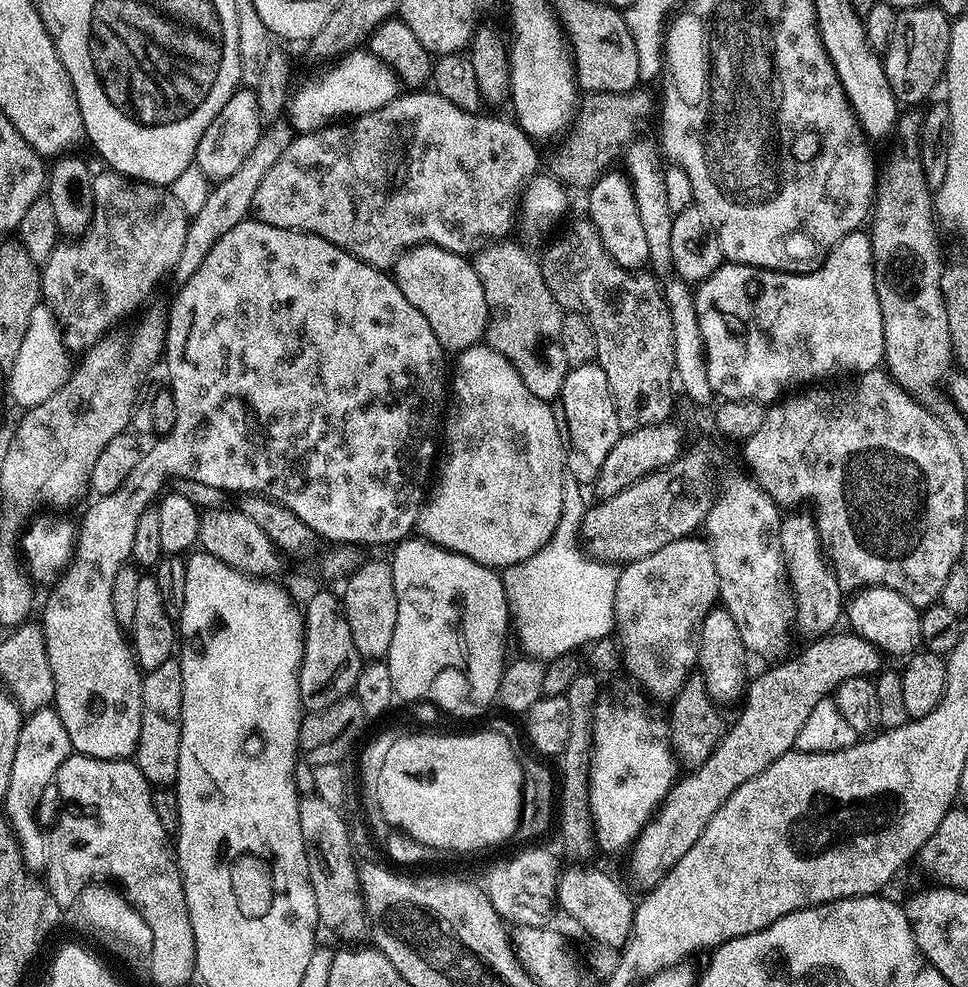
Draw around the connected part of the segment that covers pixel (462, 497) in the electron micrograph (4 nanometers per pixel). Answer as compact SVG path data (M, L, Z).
M481 342L459 353L455 360L456 373L450 376L450 392L453 397L456 395L460 408L453 412L451 409L443 421L444 465L420 508L415 531L440 548L462 554L487 568L503 570L530 559L554 534L562 509L566 444L553 405L534 398L518 370L498 350Z

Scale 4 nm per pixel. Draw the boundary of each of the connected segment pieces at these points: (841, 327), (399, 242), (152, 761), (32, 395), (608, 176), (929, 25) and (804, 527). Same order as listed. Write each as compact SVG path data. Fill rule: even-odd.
M857 230L846 234L846 238L832 247L832 253L825 258L823 264L812 272L776 272L772 268L755 268L749 264L725 262L714 274L695 285L696 314L698 326L704 339L704 356L708 359L708 377L713 393L724 400L759 400L776 402L781 399L787 384L808 386L813 382L824 382L827 376L844 376L847 372L863 374L875 372L881 367L884 359L884 331L882 330L882 310L878 310L878 294L874 286L876 271L872 268L872 238L867 231Z
M435 90L408 91L386 102L386 106L381 109L362 113L347 122L333 122L316 132L297 135L290 142L290 146L286 146L282 158L278 158L278 162L274 162L270 170L266 170L266 178L262 178L258 190L254 193L251 215L270 226L289 228L295 232L309 232L318 238L326 238L326 242L334 242L334 246L346 250L354 258L385 270L395 269L398 258L420 244L433 244L461 254L476 254L493 242L507 241L511 237L508 235L511 234L512 227L516 224L516 212L518 216L522 208L524 189L541 171L540 156L536 153L537 145L532 137L520 129L515 119L499 120L496 116L488 116L489 114L458 110L454 102L446 102L446 98L442 98Z
M179 659L162 662L162 666L143 673L142 730L134 762L153 786L172 786L178 774L178 746L182 746L182 666Z
M40 303L35 310L32 311L30 317L30 327L26 330L26 335L22 341L22 347L18 349L18 359L14 361L12 371L7 373L8 388L12 391L12 396L21 404L21 409L27 410L38 406L42 402L46 402L46 398L50 398L50 394L54 394L62 385L68 381L70 375L70 367L68 368L68 355L70 349L64 343L64 333L56 319L56 315L51 308L45 303Z
M609 170L596 179L595 184L587 189L587 219L598 230L606 250L624 268L633 270L648 264L648 247L646 233L642 227L642 218L638 212L638 202L634 196L632 182L623 171Z
M925 2L917 8L897 11L893 36L888 48L882 53L882 59L890 90L901 105L923 105L929 99L927 96L935 90L936 83L945 79L951 33L952 20L935 3Z
M792 510L792 512L783 517L780 522L780 545L782 546L782 550L784 551L786 557L786 570L789 574L790 583L794 589L795 595L798 597L798 624L799 627L804 627L808 632L818 632L814 634L828 634L833 631L837 627L835 626L836 623L841 623L842 620L842 609L845 607L846 604L846 596L845 593L842 591L840 583L838 582L838 578L836 577L835 572L832 571L832 565L826 559L824 545L820 543L820 531L816 528L816 518L815 515L811 511L808 512L796 512L800 510Z

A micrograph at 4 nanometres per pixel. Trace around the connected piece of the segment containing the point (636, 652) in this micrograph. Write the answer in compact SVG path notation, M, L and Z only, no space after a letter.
M685 538L670 542L670 546L662 546L662 550L654 550L654 554L650 554L646 558L638 558L637 560L625 563L619 569L619 578L617 580L616 594L616 620L615 627L624 634L622 642L624 649L622 652L622 660L634 675L644 680L647 686L660 696L675 697L680 691L681 686L686 682L686 678L697 667L700 659L700 631L702 630L702 622L706 618L706 614L710 609L715 607L720 595L720 583L718 582L718 570L714 566L714 558L712 557L712 549L707 539Z

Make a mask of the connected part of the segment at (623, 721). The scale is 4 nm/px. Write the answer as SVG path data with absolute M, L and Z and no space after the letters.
M624 688L616 697L605 695L596 705L600 708L600 748L591 748L589 762L589 812L595 843L604 852L629 851L677 783L678 756L672 746L669 721L652 709L651 702L638 689Z

